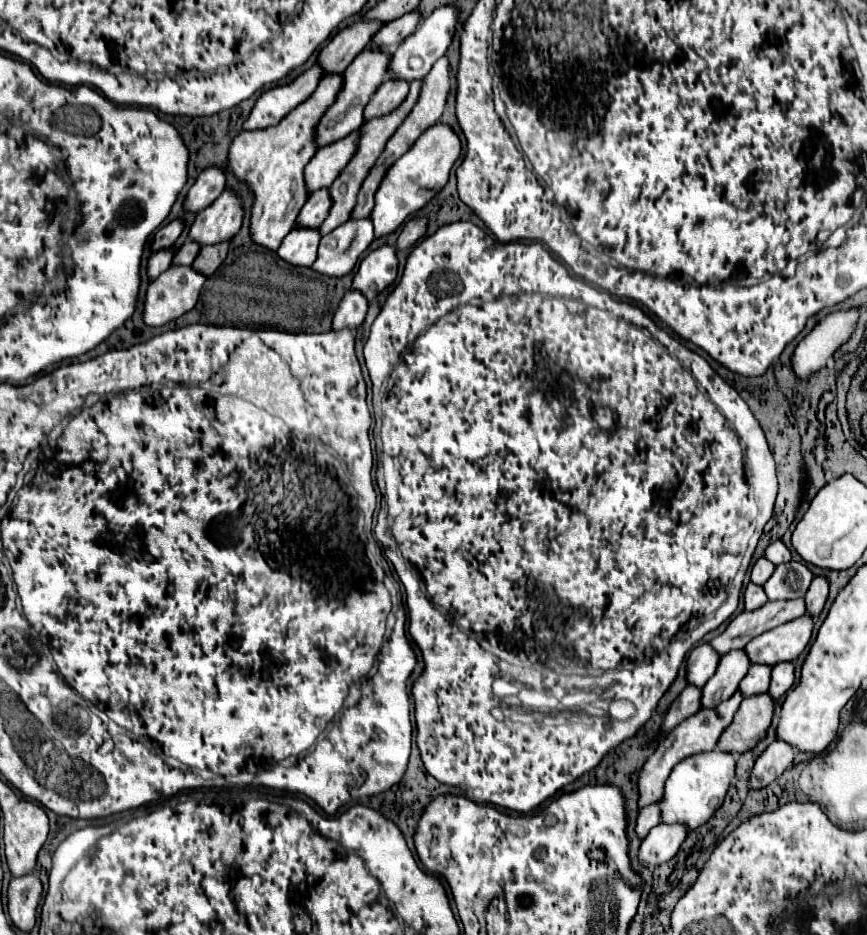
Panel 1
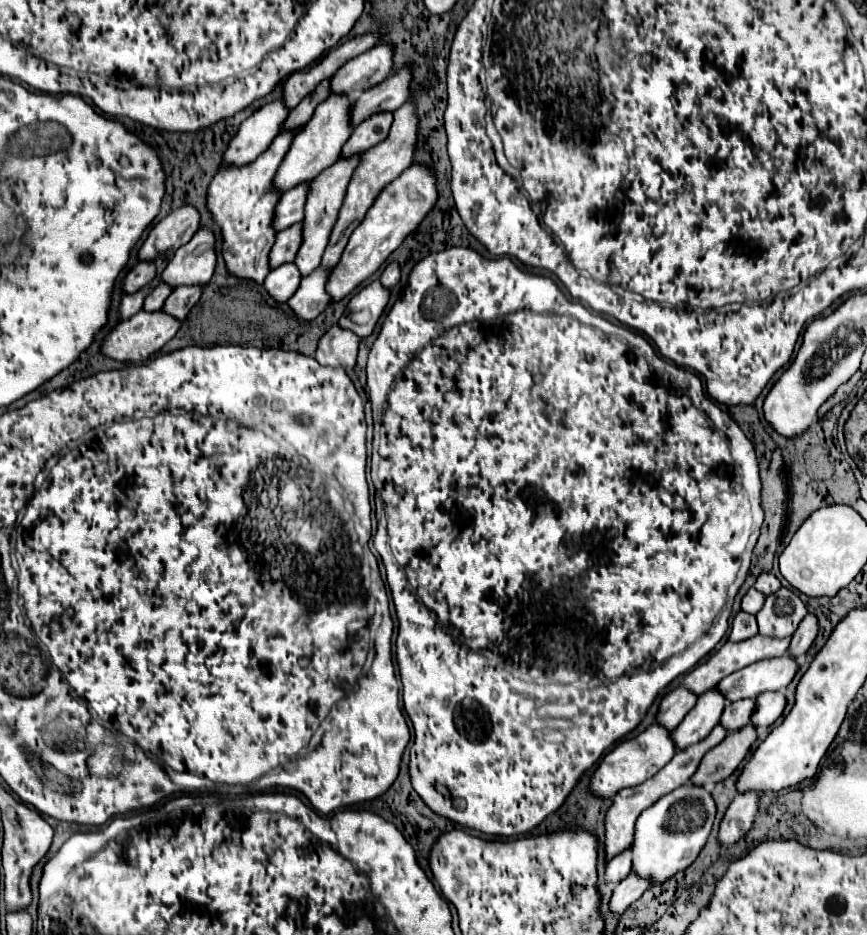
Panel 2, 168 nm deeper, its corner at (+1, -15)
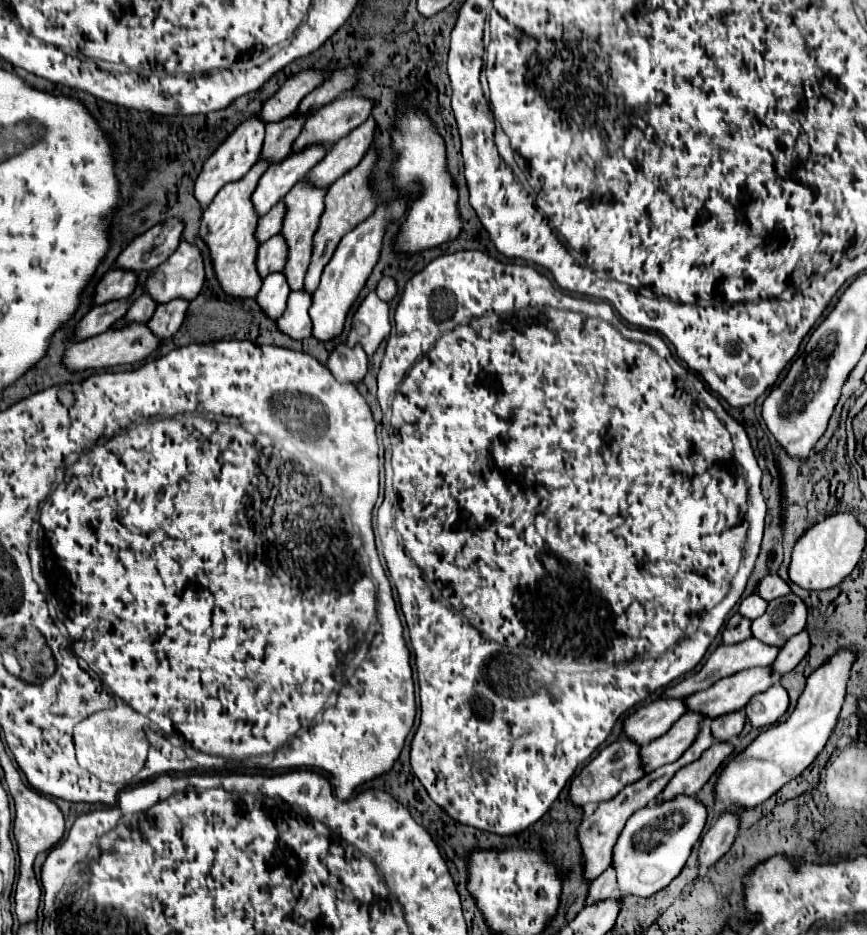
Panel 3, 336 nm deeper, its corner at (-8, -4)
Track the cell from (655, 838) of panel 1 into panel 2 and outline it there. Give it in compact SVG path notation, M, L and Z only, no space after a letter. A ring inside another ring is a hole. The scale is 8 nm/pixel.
M630 873L626 879L622 879L610 899L610 909L616 913L624 913L626 907L630 907L636 899L642 897L642 893L650 889L650 883L646 879L638 879L634 873Z

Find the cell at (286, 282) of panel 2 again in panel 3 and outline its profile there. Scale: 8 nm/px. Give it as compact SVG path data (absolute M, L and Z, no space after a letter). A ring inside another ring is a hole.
M277 272L263 280L263 288L259 290L255 300L261 308L261 312L269 320L277 320L287 306L287 296L289 296L289 286L285 282L285 276L281 272Z

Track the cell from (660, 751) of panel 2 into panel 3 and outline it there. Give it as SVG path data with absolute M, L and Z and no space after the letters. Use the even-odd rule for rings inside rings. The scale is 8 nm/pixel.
M621 738L599 752L595 760L591 760L571 782L569 786L569 802L575 806L591 806L599 804L603 800L611 800L617 792L621 792L627 784L639 780L643 776L641 770L641 758L639 758L639 746Z

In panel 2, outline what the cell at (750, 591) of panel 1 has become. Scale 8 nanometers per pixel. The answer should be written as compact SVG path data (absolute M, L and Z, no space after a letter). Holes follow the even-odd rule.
M740 611L734 621L732 621L732 631L730 631L730 641L744 641L752 635L758 633L758 623L754 615L746 615L744 611Z

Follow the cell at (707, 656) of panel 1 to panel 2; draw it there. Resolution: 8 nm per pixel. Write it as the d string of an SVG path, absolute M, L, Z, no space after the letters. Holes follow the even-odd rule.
M678 685L676 689L672 689L660 703L660 711L658 711L658 723L668 727L670 731L674 727L678 727L682 723L682 719L686 717L686 713L694 707L694 703L698 701L698 695L694 695L690 689Z

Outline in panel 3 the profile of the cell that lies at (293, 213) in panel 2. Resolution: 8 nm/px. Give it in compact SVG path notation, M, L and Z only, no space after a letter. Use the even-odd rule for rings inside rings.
M279 202L279 204L275 204L275 208L271 208L265 216L259 218L259 228L255 230L255 240L259 240L259 244L263 244L271 236L279 234L283 216L285 216L285 204Z

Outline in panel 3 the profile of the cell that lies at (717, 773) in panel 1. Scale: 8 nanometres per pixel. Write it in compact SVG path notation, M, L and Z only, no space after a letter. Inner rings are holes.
M677 796L671 802L653 804L635 812L619 834L611 858L611 868L617 870L617 890L625 896L633 894L647 898L665 888L685 866L695 842L703 832L705 818L705 806L691 796Z

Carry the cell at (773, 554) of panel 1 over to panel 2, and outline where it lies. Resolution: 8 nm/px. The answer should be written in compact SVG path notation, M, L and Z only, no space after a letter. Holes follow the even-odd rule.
M760 573L758 575L758 579L756 579L756 583L754 583L754 587L758 589L758 591L762 591L764 595L770 595L770 593L774 593L774 591L778 591L780 589L780 579L774 575L774 573Z

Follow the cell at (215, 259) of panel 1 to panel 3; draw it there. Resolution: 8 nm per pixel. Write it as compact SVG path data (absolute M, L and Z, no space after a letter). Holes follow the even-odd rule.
M171 300L171 304L161 304L155 310L155 316L147 322L147 328L151 328L151 332L155 332L155 336L159 336L159 340L167 340L171 338L187 312L189 302L185 300Z

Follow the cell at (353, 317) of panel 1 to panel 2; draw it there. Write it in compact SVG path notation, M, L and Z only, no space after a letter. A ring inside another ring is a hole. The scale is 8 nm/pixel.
M332 325L318 343L316 359L328 367L340 365L344 369L352 369L356 365L358 343L358 335L352 335L352 331L346 331L340 325Z

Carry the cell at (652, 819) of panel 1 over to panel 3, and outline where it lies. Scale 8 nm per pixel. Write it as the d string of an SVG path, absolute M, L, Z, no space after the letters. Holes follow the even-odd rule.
M607 868L607 872L603 872L599 878L595 878L589 884L589 892L587 892L587 904L595 904L599 900L607 900L611 898L615 890L615 872L611 868Z

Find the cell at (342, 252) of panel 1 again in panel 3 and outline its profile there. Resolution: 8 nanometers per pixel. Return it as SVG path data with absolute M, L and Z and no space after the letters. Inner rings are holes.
M305 290L291 292L287 308L283 316L277 320L279 332L289 336L291 340L305 340L311 336L311 320L309 320L311 296Z

